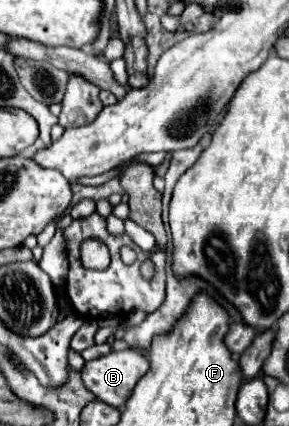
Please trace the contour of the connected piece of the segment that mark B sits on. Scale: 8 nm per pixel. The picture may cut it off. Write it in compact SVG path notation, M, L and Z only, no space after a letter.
M124 349L88 361L82 369L82 379L100 401L120 409L132 395L138 379L146 375L148 369L148 357L136 349Z

